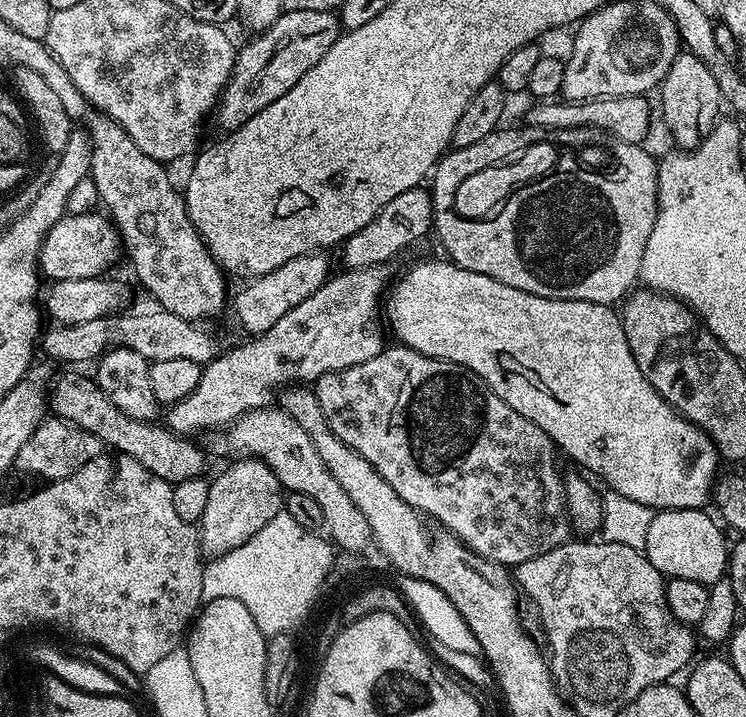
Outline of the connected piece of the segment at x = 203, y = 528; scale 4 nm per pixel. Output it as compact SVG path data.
M236 458L233 464L215 481L209 483L210 498L198 521L201 549L208 554L223 554L237 548L270 522L285 507L285 493L274 470L264 460Z

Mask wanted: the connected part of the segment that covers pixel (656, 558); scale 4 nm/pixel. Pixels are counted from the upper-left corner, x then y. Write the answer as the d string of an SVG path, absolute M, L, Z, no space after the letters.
M665 508L655 513L653 521L650 522L650 530L647 531L643 553L649 562L660 571L661 576L690 578L690 582L711 586L727 573L730 540L724 537L725 529L715 519L712 521L706 513L707 511L698 508Z

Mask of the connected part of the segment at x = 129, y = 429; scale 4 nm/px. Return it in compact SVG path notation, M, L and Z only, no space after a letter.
M88 392L88 408L80 404L80 412L76 412L76 422L79 428L85 428L90 434L100 437L109 449L115 450L119 455L134 458L134 462L142 462L150 474L158 474L170 485L184 482L186 478L198 478L204 476L204 452L192 445L189 439L176 435L166 426L158 426L159 423L146 420L135 420L122 414L118 406L114 406L99 392Z

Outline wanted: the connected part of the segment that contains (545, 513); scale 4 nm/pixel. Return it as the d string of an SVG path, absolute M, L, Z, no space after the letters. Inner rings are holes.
M385 347L384 351L366 362L358 362L346 370L322 374L314 381L316 401L322 408L324 421L330 426L333 434L362 458L366 458L366 462L370 462L370 466L391 486L394 494L398 494L402 502L406 502L425 517L431 518L440 527L447 528L470 551L482 558L492 560L495 564L515 566L530 558L538 558L554 550L559 544L568 543L573 535L574 525L568 515L564 499L566 480L565 477L560 477L560 472L556 469L558 449L552 439L541 428L534 426L534 422L518 414L518 410L506 406L506 402L502 402L498 394L491 392L488 385L464 365L449 360L439 360L436 356L418 354L413 348L395 347Z

